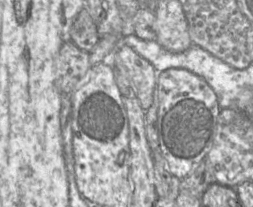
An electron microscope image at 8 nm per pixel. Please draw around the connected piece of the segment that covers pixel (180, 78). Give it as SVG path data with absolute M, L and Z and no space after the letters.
M170 68L159 72L156 92L159 98L157 131L160 152L169 172L182 180L209 153L221 108L209 84L203 78L183 68Z

